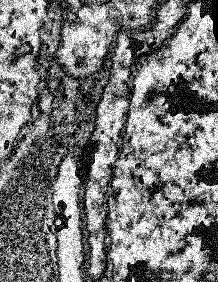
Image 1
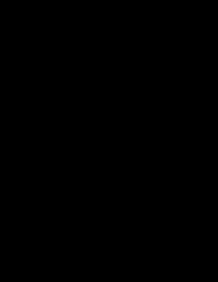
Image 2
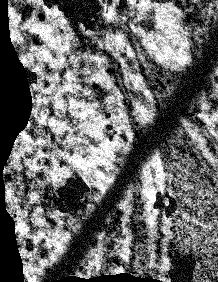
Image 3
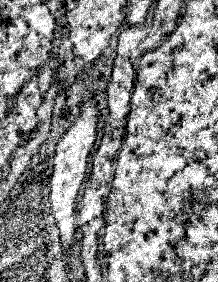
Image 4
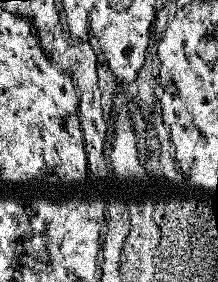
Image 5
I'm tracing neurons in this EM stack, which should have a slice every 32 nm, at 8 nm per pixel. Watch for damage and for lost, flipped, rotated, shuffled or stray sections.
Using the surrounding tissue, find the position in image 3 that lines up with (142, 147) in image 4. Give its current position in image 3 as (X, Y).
(112, 151)

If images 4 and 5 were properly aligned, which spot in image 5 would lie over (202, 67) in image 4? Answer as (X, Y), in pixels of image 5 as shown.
(11, 83)

